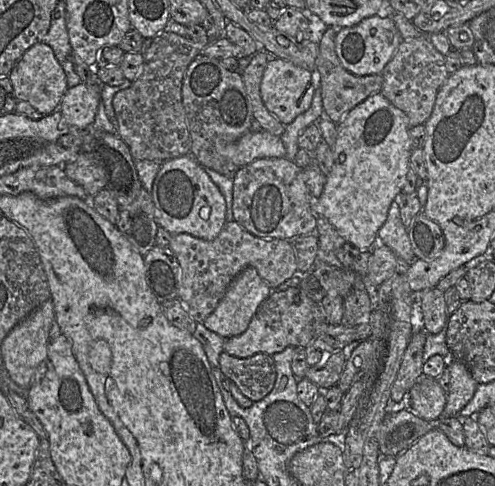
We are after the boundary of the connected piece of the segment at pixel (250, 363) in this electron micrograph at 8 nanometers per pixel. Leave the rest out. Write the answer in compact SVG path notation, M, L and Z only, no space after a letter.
M222 352L219 357L221 372L232 380L239 391L252 402L259 402L273 389L276 370L273 358L265 353L258 353L248 358L237 358Z

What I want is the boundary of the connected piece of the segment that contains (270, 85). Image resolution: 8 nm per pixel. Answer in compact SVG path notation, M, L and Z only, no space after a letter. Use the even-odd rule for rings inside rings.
M280 58L267 62L260 94L267 110L282 124L290 124L307 111L312 104L314 92L309 70Z

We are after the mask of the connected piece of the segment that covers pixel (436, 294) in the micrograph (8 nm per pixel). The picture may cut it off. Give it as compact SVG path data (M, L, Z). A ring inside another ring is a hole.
M436 287L421 292L424 331L428 334L437 334L447 326L449 319L444 292Z

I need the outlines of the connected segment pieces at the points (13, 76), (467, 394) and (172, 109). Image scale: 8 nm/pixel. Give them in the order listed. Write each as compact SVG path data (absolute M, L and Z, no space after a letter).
M43 41L26 50L8 77L17 101L28 102L44 116L59 110L60 101L69 88L62 65L57 61L52 48Z
M451 358L448 360L448 369L451 374L451 389L440 418L458 417L463 407L473 398L479 385L463 362Z
M172 31L153 38L151 46L141 52L143 66L131 86L116 93L113 107L117 135L127 144L135 161L164 162L191 154L191 138L182 103L182 82L190 63L209 43L200 43Z

